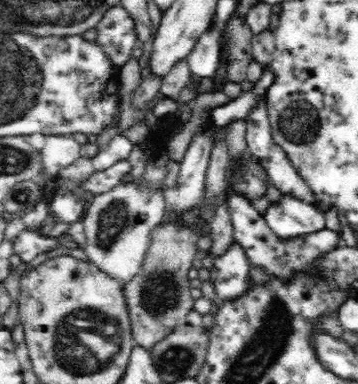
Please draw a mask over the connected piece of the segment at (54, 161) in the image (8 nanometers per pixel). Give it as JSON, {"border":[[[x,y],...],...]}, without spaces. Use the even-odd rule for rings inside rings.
{"border":[[[45,136],[41,154],[45,176],[54,177],[57,172],[70,166],[80,157],[80,147],[72,136]]]}

